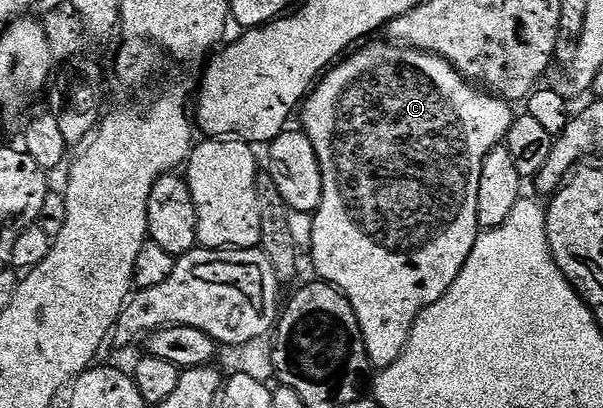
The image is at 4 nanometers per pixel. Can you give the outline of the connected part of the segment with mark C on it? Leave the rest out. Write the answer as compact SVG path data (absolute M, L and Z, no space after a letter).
M388 40L376 41L369 41L353 49L317 81L302 103L302 129L310 144L314 144L314 152L318 152L318 162L322 168L322 204L312 215L313 242L310 257L312 266L316 269L315 277L336 287L350 300L354 316L358 316L358 324L362 328L362 340L366 344L369 363L373 367L383 368L394 364L394 360L402 356L416 317L427 306L442 300L450 284L454 284L458 276L463 274L466 260L471 258L476 239L482 233L478 224L478 184L482 180L482 160L486 160L488 153L507 139L514 111L504 99L477 88L467 78L463 78L446 59L425 50L415 50L413 46L393 44Z

